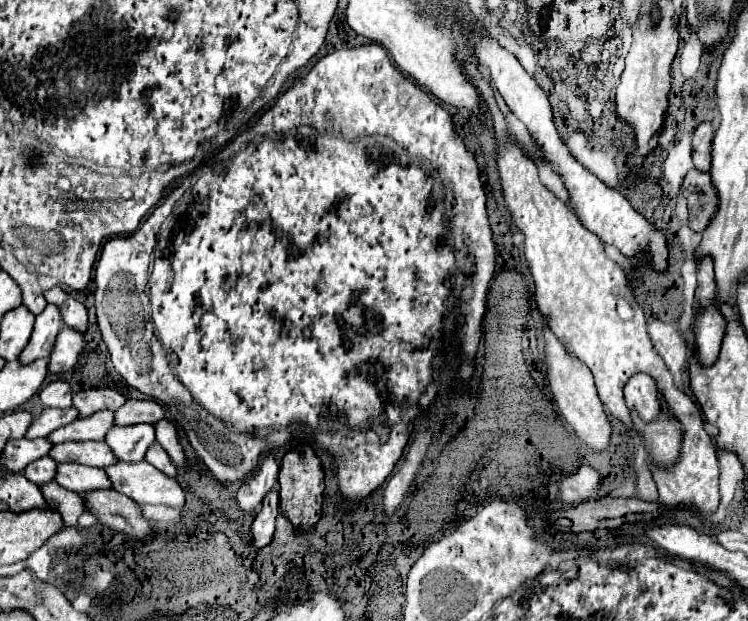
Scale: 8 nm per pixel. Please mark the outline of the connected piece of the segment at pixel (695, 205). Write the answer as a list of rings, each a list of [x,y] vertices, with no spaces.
[[[692,169],[680,187],[680,193],[688,201],[688,227],[696,233],[702,233],[708,219],[712,219],[712,211],[716,211],[716,191],[712,191],[712,183],[708,179],[710,173],[700,173]]]

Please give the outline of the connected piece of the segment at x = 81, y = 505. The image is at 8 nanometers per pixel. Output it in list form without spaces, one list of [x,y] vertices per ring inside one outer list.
[[[56,481],[40,487],[44,491],[44,497],[48,499],[50,507],[60,511],[62,515],[62,521],[66,527],[78,527],[78,517],[82,513],[90,513],[88,511],[88,505],[86,501],[82,499],[80,493],[74,493],[74,491],[68,491],[64,487],[60,487]]]

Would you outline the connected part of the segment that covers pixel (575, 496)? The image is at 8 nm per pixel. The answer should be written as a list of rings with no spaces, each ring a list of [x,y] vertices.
[[[580,463],[580,467],[576,471],[564,475],[558,481],[560,501],[568,503],[568,505],[576,505],[588,497],[596,497],[598,495],[598,483],[600,483],[598,473],[590,465]]]

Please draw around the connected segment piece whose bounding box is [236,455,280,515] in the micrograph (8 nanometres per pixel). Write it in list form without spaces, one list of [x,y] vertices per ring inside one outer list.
[[[268,455],[260,467],[258,467],[258,473],[252,475],[252,479],[248,479],[240,491],[238,491],[238,503],[240,503],[240,509],[246,513],[246,515],[256,515],[260,509],[262,509],[262,501],[264,497],[272,491],[272,489],[278,489],[278,463],[274,459],[274,455]]]

